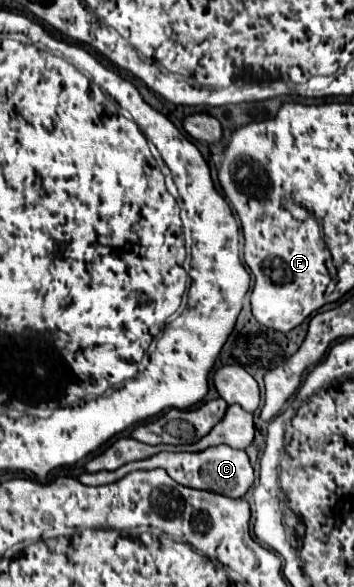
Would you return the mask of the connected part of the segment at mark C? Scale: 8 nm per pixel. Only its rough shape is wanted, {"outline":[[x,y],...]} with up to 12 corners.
{"outline":[[245,451],[159,453],[117,471],[83,473],[107,485],[135,469],[165,469],[181,485],[231,499],[255,481]]}

